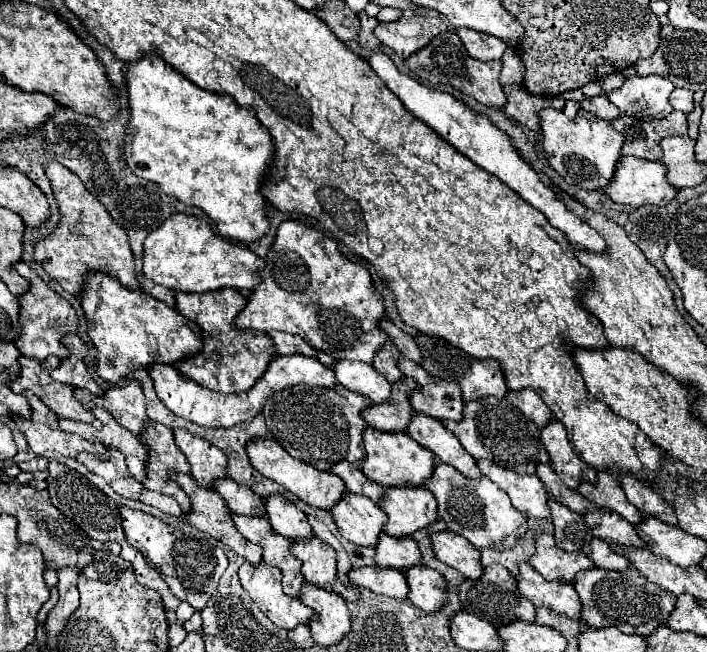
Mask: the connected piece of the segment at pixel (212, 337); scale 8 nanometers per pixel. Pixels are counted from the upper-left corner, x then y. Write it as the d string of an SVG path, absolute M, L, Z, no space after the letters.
M217 289L209 293L175 293L177 311L187 319L193 319L201 327L203 335L203 351L191 359L191 363L175 363L175 367L211 391L221 393L243 393L253 387L259 377L267 371L269 363L277 355L269 335L255 335L251 331L243 331L235 325L239 311L243 311L247 299L237 289Z

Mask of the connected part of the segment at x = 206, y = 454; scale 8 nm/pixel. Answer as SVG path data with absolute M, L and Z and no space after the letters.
M175 429L175 445L191 463L191 475L199 487L213 487L213 481L227 477L225 453L205 439L193 437L187 429Z

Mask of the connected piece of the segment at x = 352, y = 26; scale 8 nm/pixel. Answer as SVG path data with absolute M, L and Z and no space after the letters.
M329 1L317 9L317 17L323 19L329 29L335 33L337 39L351 41L357 39L359 33L359 19L357 15L343 5L343 1Z

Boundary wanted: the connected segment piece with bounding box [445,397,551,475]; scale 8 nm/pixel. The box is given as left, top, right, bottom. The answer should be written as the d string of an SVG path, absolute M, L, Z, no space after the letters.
M485 397L485 399L469 401L465 403L465 409L463 409L463 421L461 423L445 421L445 427L453 431L453 435L457 435L465 451L475 459L487 459L515 473L535 475L537 465L551 463L539 439L541 437L539 427L531 419L527 419L521 411L517 411L517 407L513 407L507 399Z

